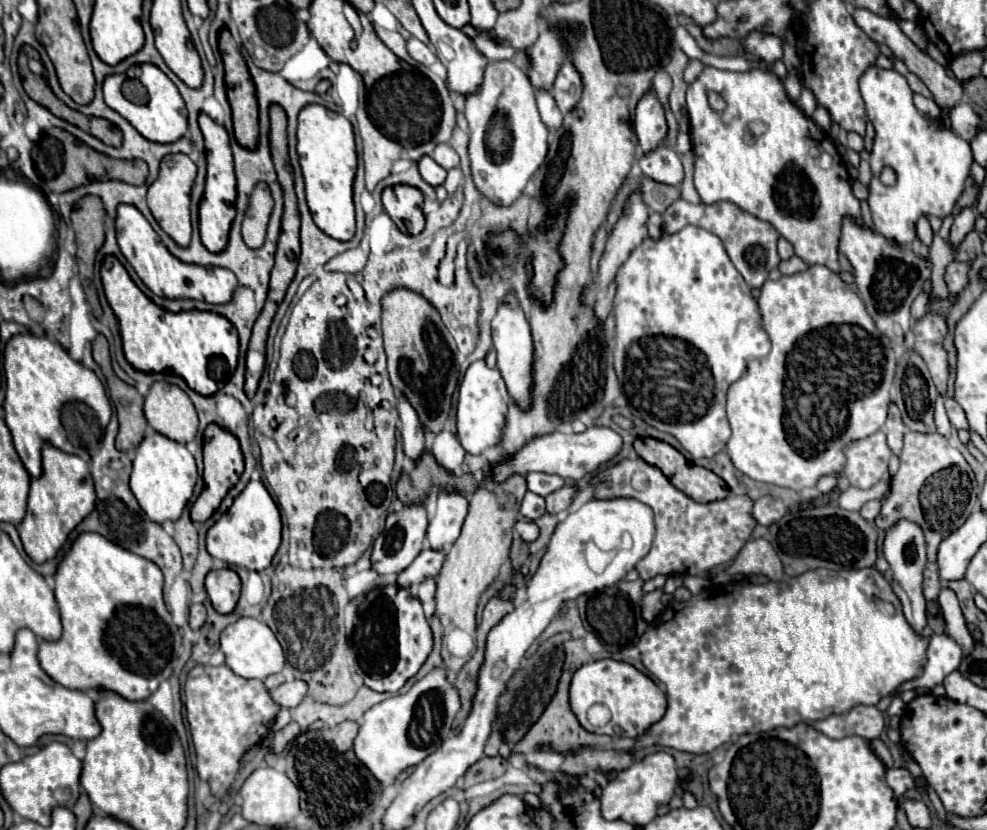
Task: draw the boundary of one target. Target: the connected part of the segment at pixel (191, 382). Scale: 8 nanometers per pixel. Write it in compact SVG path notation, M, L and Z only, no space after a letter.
M113 255L103 259L101 279L107 301L121 325L125 357L135 369L145 373L173 369L193 391L201 395L213 395L231 379L238 363L239 339L233 323L227 317L197 309L179 313L165 311L133 283L127 269Z

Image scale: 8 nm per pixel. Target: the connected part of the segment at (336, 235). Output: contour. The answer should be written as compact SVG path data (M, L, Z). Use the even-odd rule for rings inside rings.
M307 105L299 113L297 153L305 179L307 205L315 225L333 239L349 241L355 233L353 209L353 179L357 169L355 137L349 119L341 113L331 113L323 105Z

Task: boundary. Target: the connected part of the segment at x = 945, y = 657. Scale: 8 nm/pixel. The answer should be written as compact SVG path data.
M929 633L929 645L927 645L927 665L923 675L908 681L897 688L893 694L912 689L933 689L941 685L945 675L955 671L961 663L961 651L959 645L945 633Z

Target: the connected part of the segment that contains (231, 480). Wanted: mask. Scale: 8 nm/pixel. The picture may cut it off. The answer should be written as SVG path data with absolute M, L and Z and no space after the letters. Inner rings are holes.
M211 423L205 429L203 463L205 463L205 471L203 471L205 489L203 489L203 493L199 495L199 499L191 507L191 519L195 523L197 521L207 521L213 515L213 511L219 507L219 503L223 501L223 497L227 495L227 491L239 481L239 475L243 473L243 453L241 453L237 437L231 431L215 425L215 423Z

